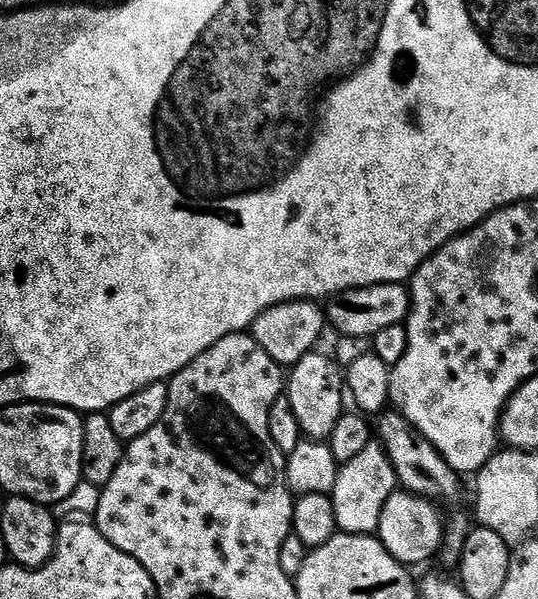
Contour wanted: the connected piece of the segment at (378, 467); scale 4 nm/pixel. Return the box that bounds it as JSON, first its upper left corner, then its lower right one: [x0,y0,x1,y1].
[331,441,397,535]

